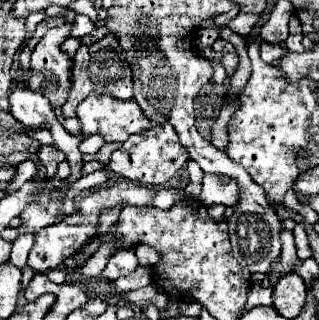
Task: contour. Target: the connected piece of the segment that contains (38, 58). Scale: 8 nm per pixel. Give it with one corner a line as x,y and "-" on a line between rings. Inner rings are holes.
65,23
63,27
49,29
49,33
37,43
35,51
31,53
31,69
43,71
47,75
55,75
59,83
59,91
53,91
49,97
51,107
61,107
67,101
69,87
71,87
71,61
65,53
61,53
61,43
67,39
67,33
71,31
71,23

